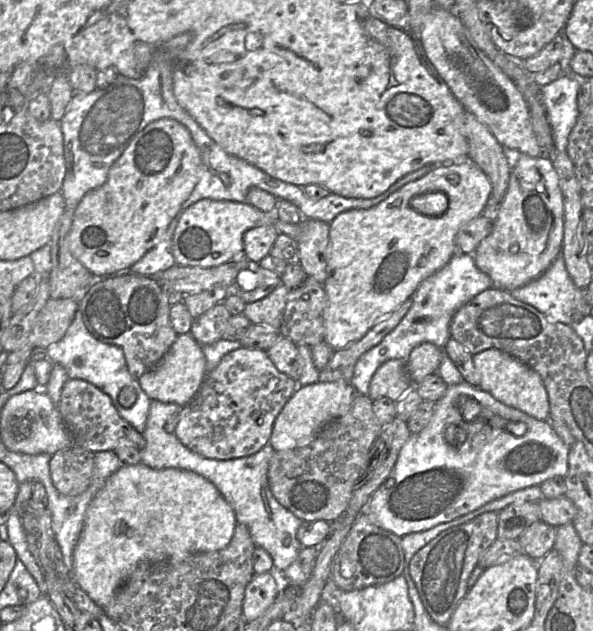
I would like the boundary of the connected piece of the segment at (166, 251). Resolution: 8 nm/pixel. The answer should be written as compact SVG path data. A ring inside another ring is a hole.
M180 208L161 241L130 267L131 272L139 275L154 276L176 264L172 253L172 242L174 231L183 213L184 211L181 211Z

